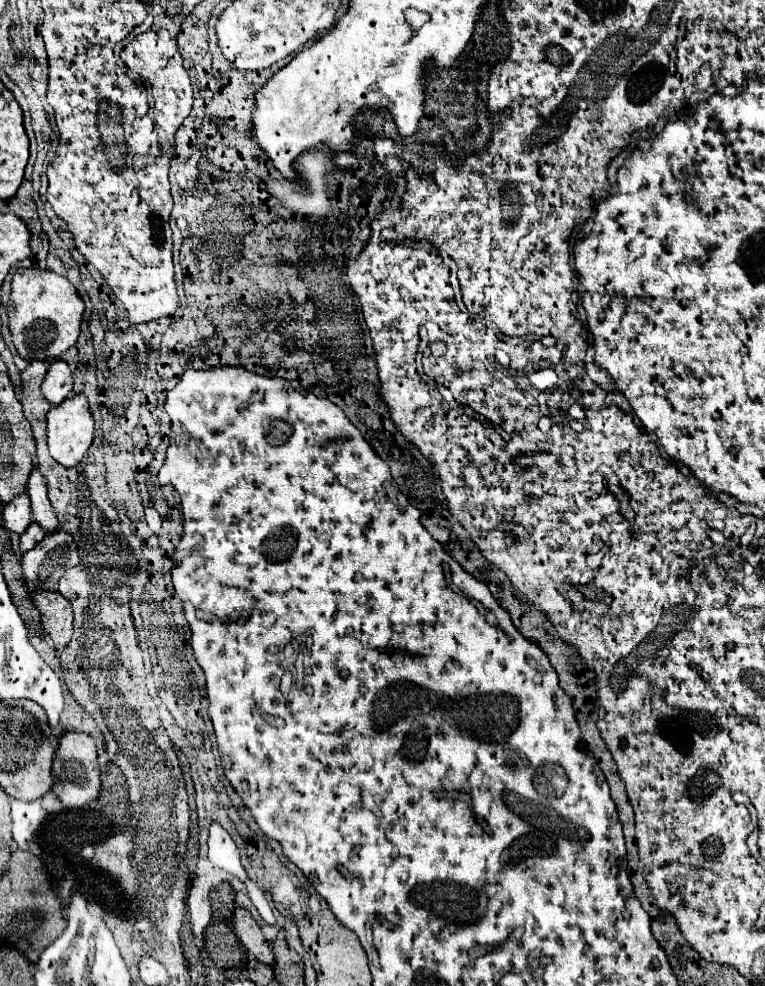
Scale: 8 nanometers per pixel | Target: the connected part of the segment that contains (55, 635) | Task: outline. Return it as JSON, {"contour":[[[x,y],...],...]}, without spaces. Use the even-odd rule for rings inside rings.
{"contour":[[[37,591],[33,603],[41,613],[41,627],[51,637],[53,645],[65,647],[73,635],[71,603],[55,591]]]}

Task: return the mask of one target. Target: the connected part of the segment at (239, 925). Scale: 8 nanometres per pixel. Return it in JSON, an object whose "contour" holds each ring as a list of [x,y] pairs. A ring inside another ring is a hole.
{"contour":[[[237,907],[233,911],[233,931],[237,935],[237,939],[241,941],[241,945],[253,955],[257,957],[257,961],[271,965],[273,963],[273,951],[271,945],[263,939],[261,929],[257,927],[257,923],[253,921],[253,917],[249,915],[247,909]]]}

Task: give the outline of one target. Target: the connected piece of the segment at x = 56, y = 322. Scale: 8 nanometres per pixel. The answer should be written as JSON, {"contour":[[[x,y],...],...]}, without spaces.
{"contour":[[[17,269],[13,273],[7,307],[11,341],[17,347],[17,353],[27,361],[59,357],[75,345],[83,309],[81,297],[65,277],[41,269]]]}

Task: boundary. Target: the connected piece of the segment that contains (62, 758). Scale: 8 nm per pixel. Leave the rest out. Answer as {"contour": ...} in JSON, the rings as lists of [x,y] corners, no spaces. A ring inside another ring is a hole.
{"contour":[[[65,731],[59,737],[59,747],[57,747],[57,753],[55,753],[55,761],[53,761],[51,773],[55,777],[53,793],[57,795],[57,799],[65,807],[73,809],[73,807],[83,807],[83,805],[95,801],[99,797],[99,789],[101,789],[95,741],[89,735],[85,735],[85,733]]]}

